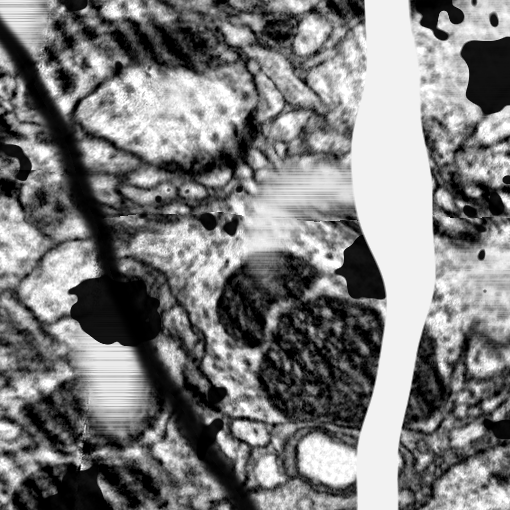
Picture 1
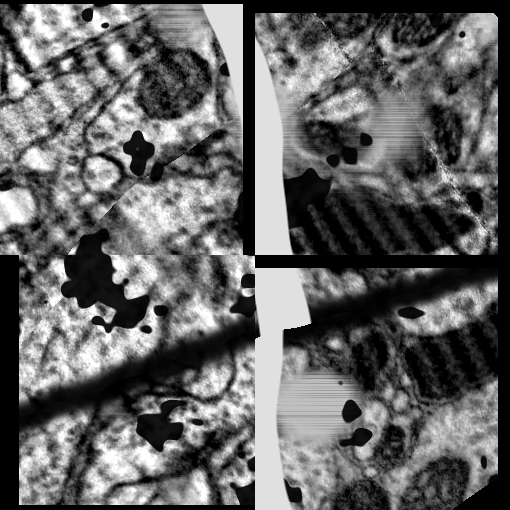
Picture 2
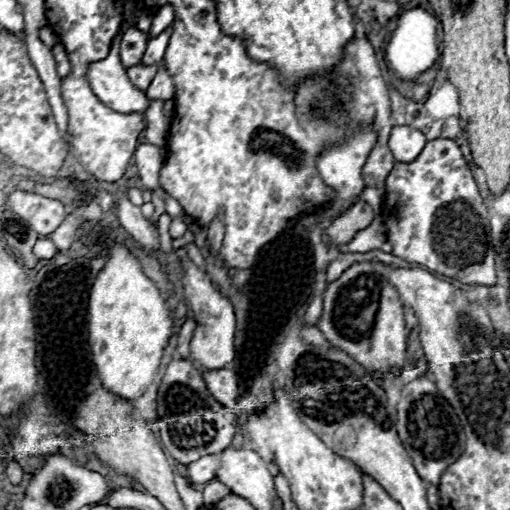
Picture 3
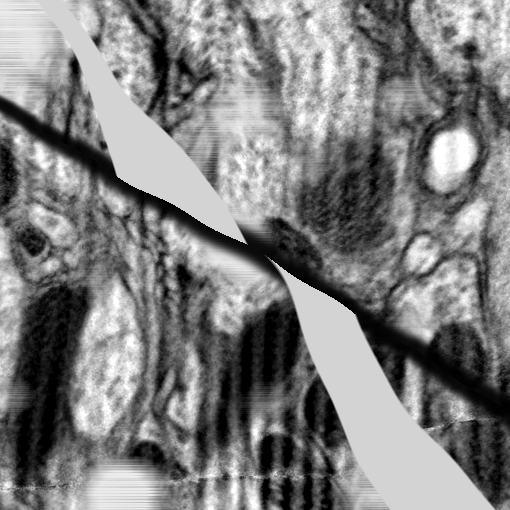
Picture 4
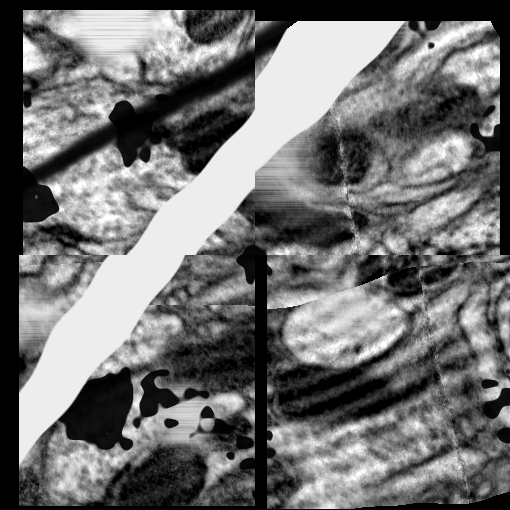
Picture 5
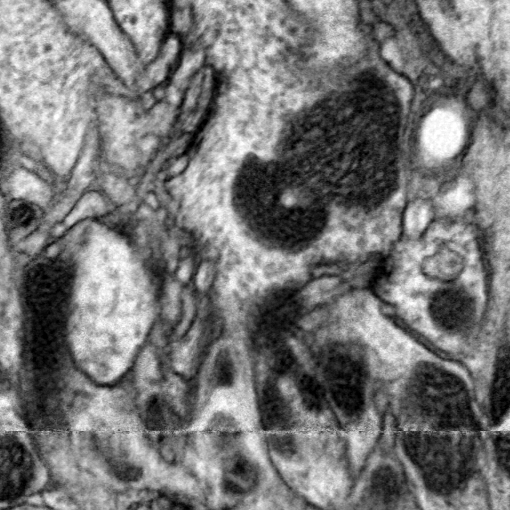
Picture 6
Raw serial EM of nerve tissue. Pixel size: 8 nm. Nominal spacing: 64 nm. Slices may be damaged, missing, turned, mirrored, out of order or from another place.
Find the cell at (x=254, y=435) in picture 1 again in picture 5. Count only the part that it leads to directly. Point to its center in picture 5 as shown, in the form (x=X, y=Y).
(x=124, y=66)

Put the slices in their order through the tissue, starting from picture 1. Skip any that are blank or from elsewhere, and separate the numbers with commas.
1, 6, 4, 3, 2, 5

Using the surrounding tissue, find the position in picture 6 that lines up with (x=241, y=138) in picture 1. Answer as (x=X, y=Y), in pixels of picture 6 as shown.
(x=128, y=225)

